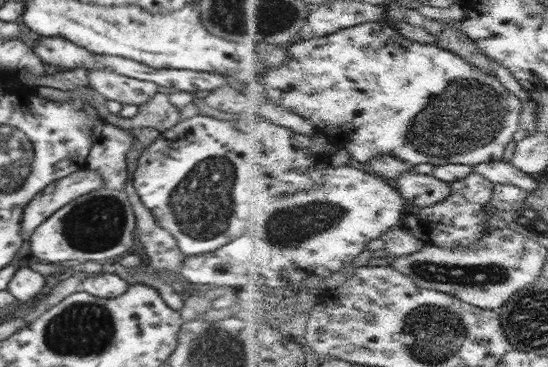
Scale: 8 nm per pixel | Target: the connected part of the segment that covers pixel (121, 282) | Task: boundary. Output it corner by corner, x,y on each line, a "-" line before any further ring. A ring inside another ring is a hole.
121,272
98,273
82,279
80,287
85,293
98,299
115,299
128,289
130,280

